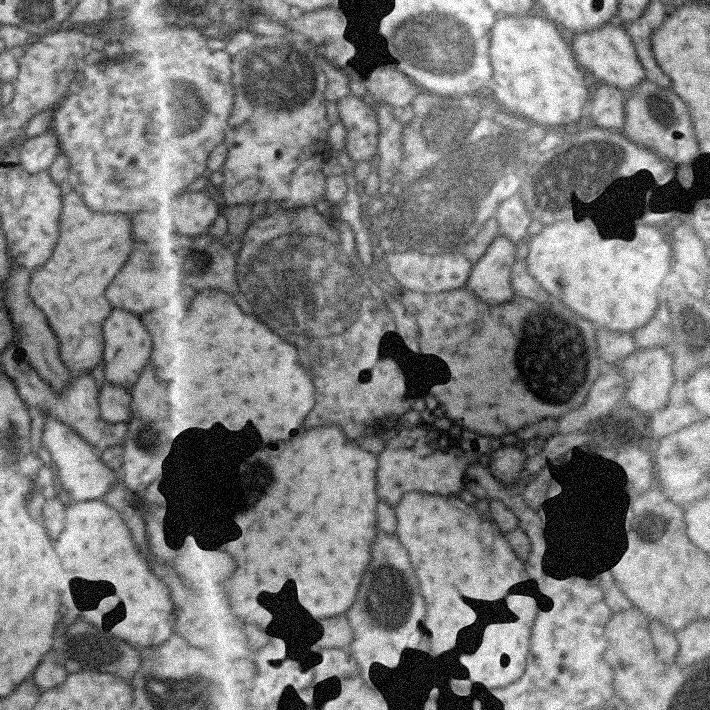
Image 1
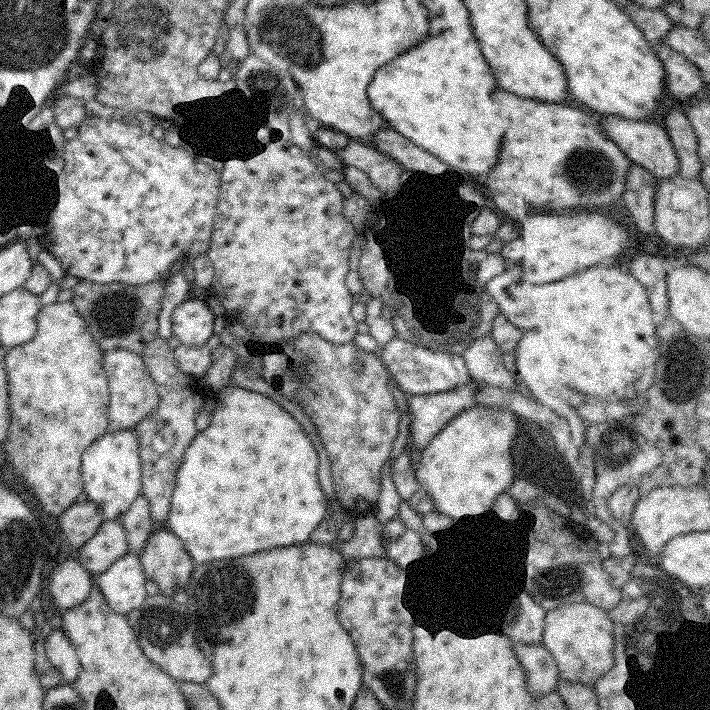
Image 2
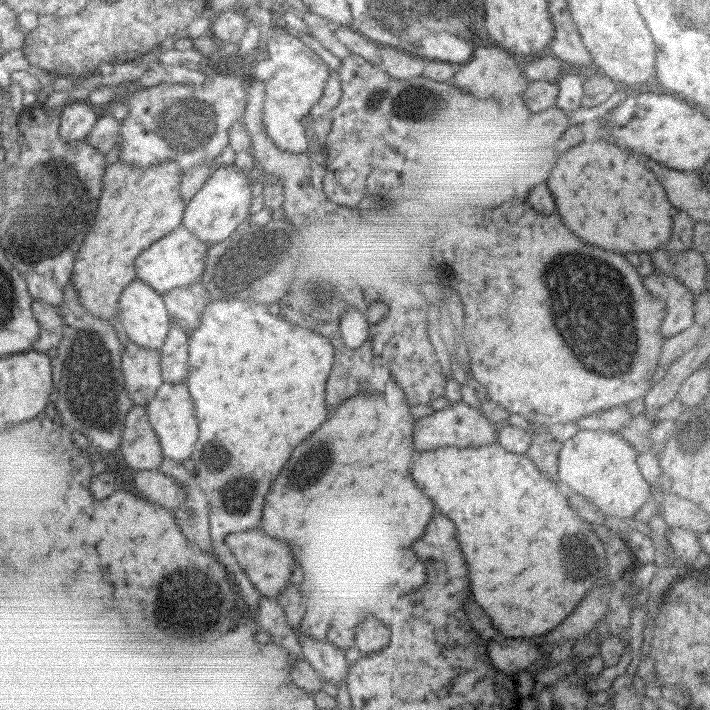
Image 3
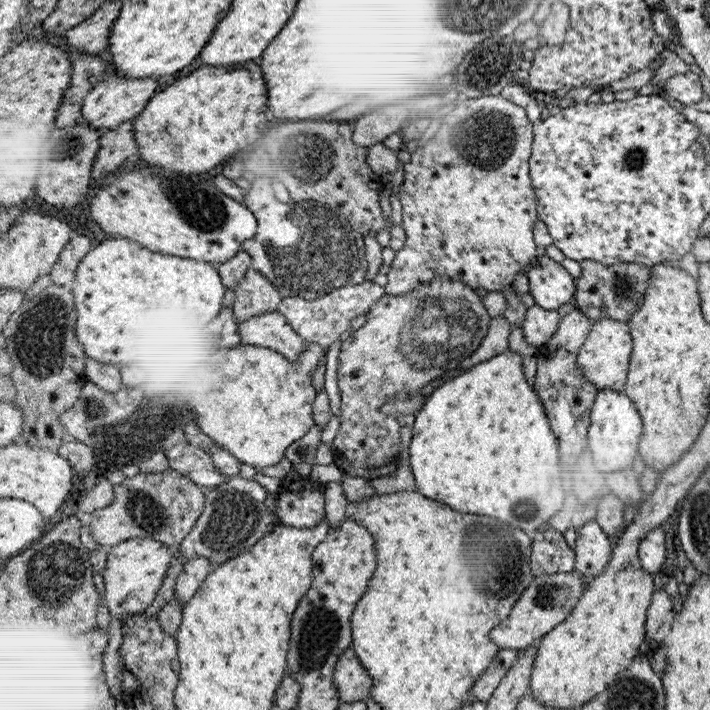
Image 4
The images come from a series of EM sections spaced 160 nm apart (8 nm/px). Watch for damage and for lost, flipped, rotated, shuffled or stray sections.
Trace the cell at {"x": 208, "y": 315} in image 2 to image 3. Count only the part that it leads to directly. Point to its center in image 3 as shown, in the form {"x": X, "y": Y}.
{"x": 214, "y": 213}

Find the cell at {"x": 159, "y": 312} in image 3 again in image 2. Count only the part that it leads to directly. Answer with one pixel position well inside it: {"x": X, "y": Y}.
{"x": 111, "y": 470}

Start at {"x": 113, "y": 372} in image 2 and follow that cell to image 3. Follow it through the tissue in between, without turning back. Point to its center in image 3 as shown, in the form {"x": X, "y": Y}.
{"x": 178, "y": 260}

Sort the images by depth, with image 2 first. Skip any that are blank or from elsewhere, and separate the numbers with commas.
2, 4, 1, 3

